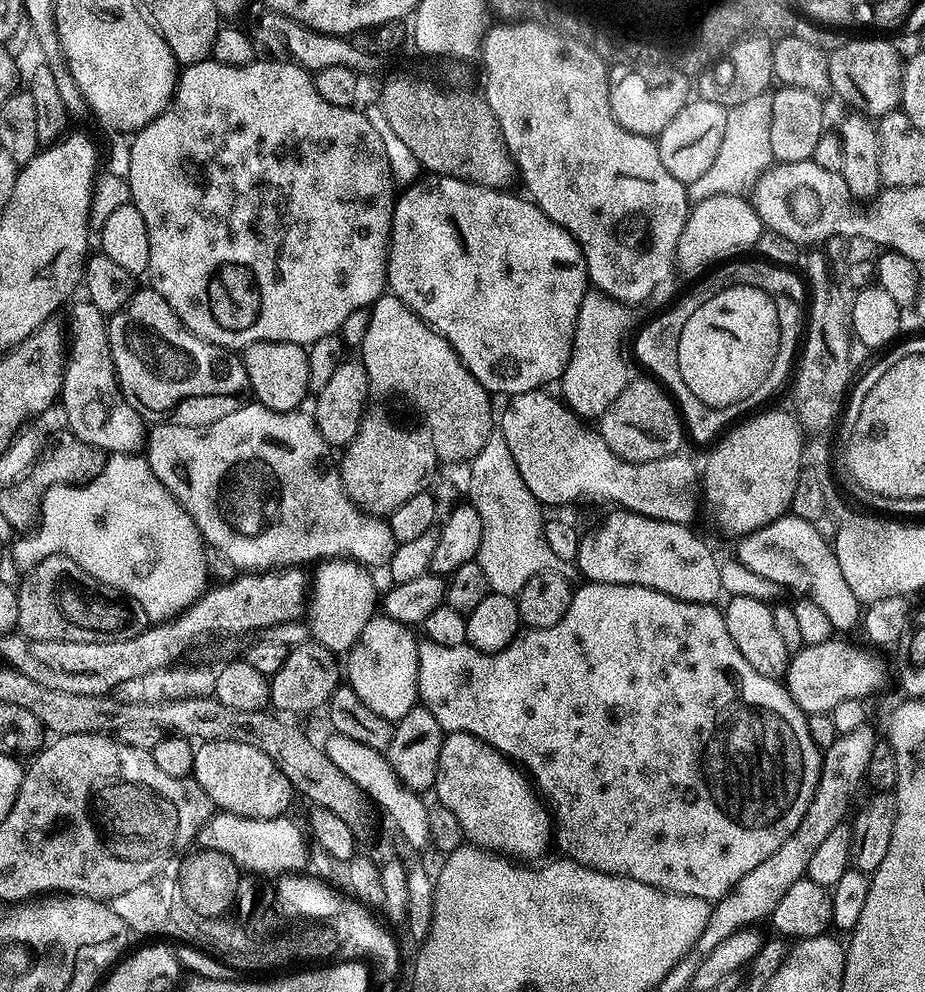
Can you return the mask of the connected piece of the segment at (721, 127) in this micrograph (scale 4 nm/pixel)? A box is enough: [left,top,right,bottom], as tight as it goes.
[656,98,727,186]

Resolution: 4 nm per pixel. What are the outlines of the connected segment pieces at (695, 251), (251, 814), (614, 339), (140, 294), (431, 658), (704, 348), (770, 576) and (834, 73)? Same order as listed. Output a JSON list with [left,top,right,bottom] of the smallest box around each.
[[674,195,766,278],[192,740,294,820],[558,290,637,418],[108,286,249,413],[418,582,822,902],[676,286,778,408],[751,514,862,634],[828,40,904,118]]

